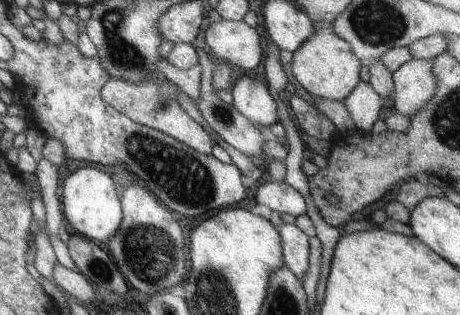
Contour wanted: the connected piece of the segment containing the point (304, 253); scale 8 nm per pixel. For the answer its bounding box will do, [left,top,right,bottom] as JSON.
[280,223,309,278]

